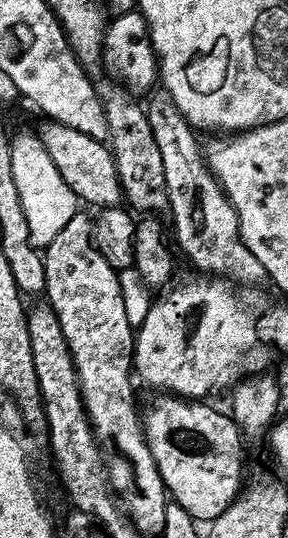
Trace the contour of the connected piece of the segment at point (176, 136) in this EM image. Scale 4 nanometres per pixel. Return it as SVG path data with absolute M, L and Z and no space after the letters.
M158 88L149 95L150 103L145 103L144 109L148 116L148 124L152 124L152 136L156 136L156 145L160 148L160 161L164 163L164 180L168 192L169 213L174 214L174 230L172 226L172 238L177 249L186 253L186 258L195 266L195 271L215 278L228 278L243 288L258 288L267 281L264 272L264 264L248 252L248 244L240 236L240 224L228 196L222 191L222 185L218 183L210 167L206 164L203 147L198 147L199 135L194 127L190 126L186 117L172 104L165 90Z

